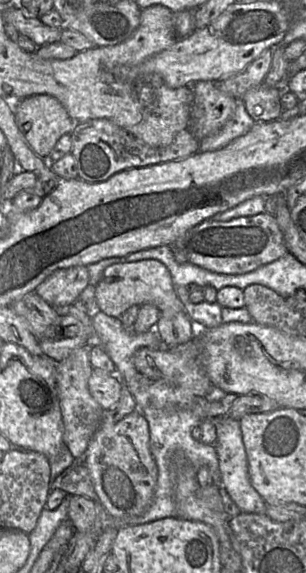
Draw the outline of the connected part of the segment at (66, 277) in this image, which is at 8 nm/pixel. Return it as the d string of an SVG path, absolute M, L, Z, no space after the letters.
M75 266L56 270L35 291L49 305L60 309L76 303L88 284L87 266Z

